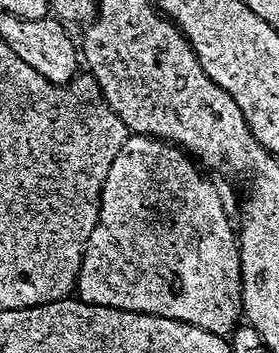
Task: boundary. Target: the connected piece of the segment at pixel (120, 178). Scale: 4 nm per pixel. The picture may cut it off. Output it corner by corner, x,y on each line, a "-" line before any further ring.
131,133
129,136
123,137
122,144
116,152
116,160
112,160
112,168
108,168
108,176
102,181
102,195
98,205
96,228
92,228
92,236
88,236
88,244
82,253
82,263
76,283
77,297
88,304
180,320
204,328
213,334
223,336
233,334
235,326
239,325
240,319
243,317
242,273
240,272
238,236
231,215
230,218
226,215
226,206
222,203
217,188
209,180
211,181
200,169
198,163
186,151
175,146
173,142
164,142
160,138
150,138
146,134

